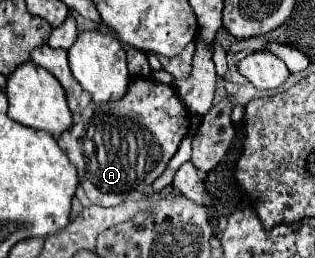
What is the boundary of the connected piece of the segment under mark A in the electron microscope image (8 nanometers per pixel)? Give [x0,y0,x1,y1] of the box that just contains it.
[32,44,190,206]

